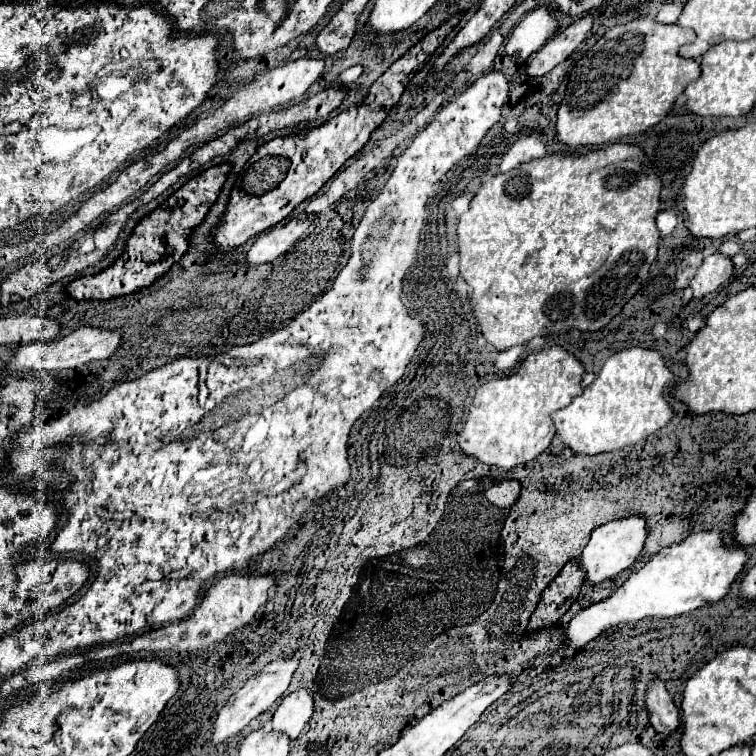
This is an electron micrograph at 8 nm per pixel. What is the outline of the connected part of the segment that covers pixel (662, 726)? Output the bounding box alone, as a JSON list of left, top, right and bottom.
[645,678,679,734]

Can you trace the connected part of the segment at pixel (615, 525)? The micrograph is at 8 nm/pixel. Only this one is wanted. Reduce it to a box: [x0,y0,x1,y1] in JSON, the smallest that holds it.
[579,516,645,584]

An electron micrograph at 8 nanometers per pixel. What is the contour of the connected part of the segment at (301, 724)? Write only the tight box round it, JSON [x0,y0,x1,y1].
[273,690,313,740]

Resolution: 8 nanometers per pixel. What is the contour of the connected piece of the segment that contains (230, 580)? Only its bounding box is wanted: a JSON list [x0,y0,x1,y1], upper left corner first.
[125,573,273,652]

